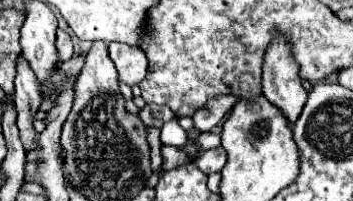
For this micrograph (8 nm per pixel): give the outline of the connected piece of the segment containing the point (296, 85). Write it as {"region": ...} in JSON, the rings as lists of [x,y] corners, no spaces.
{"region":[[[275,34],[273,42],[267,46],[263,62],[263,92],[269,96],[269,102],[285,110],[291,124],[299,118],[307,102],[307,90],[299,76],[293,44],[285,34]]]}

